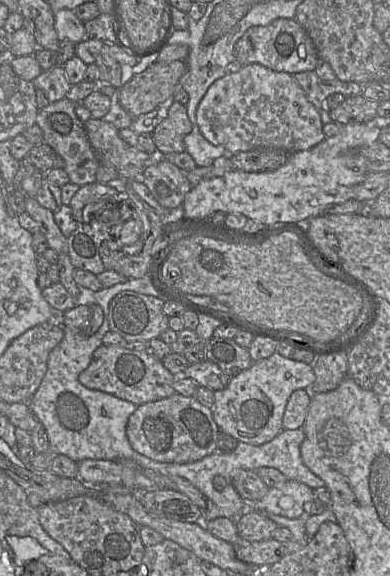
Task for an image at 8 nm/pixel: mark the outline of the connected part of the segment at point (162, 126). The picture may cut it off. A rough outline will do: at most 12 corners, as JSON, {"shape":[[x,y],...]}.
{"shape":[[174,101],[153,130],[157,154],[186,151],[187,107]]}

